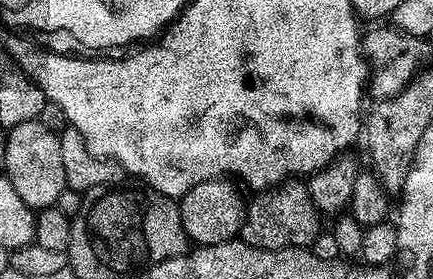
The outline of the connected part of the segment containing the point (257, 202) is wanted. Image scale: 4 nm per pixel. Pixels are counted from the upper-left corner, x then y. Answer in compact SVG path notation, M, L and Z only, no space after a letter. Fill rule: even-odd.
M302 179L284 180L274 188L260 191L252 196L255 197L250 197L246 205L243 228L238 235L242 243L270 252L281 249L310 249L311 243L318 238L321 231L321 225L319 225L321 213Z

